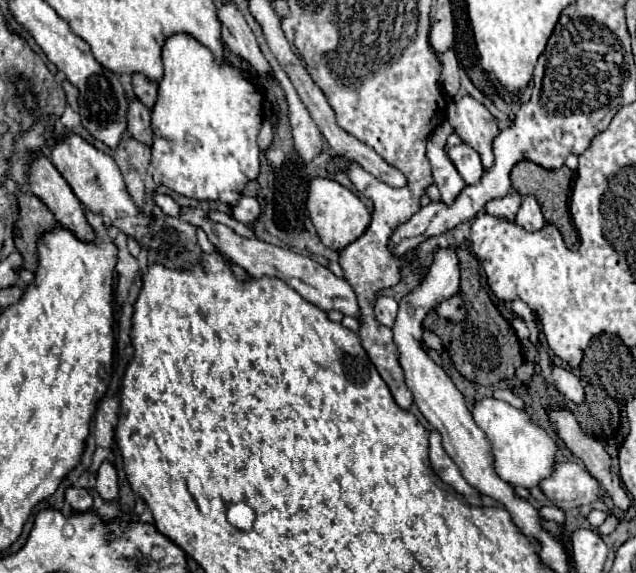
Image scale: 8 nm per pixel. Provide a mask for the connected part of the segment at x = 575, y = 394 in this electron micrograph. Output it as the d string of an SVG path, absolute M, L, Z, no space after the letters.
M551 363L551 373L553 373L553 381L557 385L557 389L567 397L571 399L573 403L583 403L585 401L585 393L583 393L583 387L581 387L581 381L577 375L573 375L571 371L563 369L563 367L557 367Z

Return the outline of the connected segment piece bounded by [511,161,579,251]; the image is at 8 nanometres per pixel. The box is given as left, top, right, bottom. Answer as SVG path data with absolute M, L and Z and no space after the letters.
M519 161L513 171L511 171L511 183L513 183L513 189L519 193L519 195L533 195L539 205L541 205L541 211L545 215L545 221L549 225L555 225L559 229L559 233L563 235L563 241L565 245L575 251L579 247L579 237L577 237L577 231L569 219L569 209L567 209L567 199L569 199L569 187L571 187L571 177L573 173L569 171L569 167L561 167L561 169L555 169L555 171L547 171L531 161Z

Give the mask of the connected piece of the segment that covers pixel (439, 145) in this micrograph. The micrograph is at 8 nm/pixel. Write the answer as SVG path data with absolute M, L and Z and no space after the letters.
M445 121L431 133L427 141L427 157L431 161L433 179L441 191L443 203L453 203L453 199L457 199L457 195L465 187L465 181L461 179L459 171L455 169L455 165L445 153L445 141L451 133L453 133L453 127L449 127L449 121Z

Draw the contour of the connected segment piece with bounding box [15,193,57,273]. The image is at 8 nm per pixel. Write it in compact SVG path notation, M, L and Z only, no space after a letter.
M19 193L19 221L17 221L17 251L23 255L23 267L37 271L37 241L45 231L51 231L57 221L45 203L33 193Z

